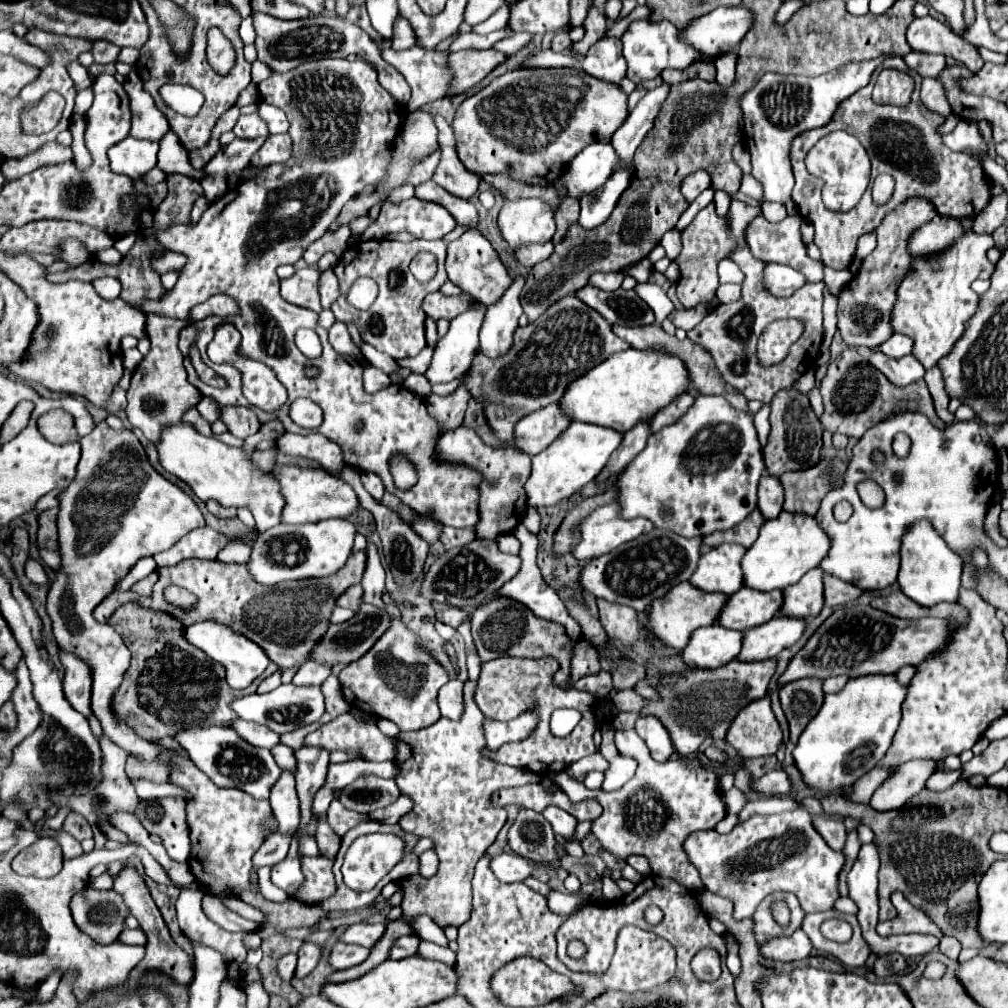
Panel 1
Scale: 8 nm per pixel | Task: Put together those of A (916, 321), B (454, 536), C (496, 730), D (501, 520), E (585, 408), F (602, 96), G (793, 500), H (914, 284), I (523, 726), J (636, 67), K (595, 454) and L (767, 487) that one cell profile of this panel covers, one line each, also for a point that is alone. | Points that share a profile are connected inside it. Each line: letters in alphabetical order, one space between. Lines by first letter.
A H
B
C I
D
E
F
G
J
K
L

